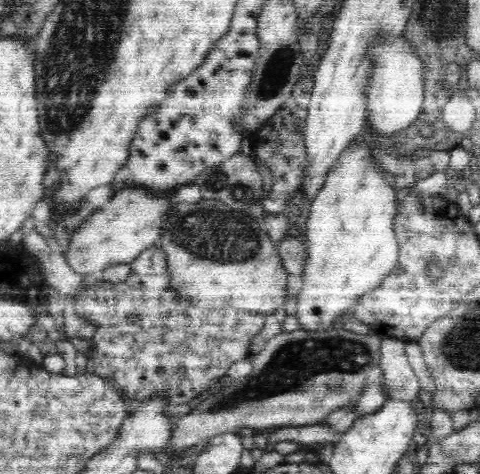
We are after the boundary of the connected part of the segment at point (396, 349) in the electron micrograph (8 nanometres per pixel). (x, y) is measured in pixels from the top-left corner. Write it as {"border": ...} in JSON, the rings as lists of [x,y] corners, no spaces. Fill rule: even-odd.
{"border":[[[384,338],[381,344],[381,361],[384,389],[391,400],[411,402],[421,391],[420,383],[410,367],[404,347],[406,340],[399,338]]]}

